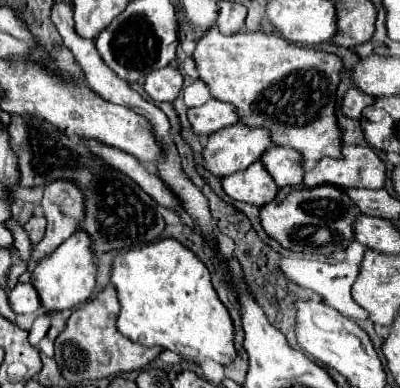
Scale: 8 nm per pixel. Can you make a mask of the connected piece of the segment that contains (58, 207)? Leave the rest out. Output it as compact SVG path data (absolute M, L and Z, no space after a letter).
M54 179L44 185L44 199L40 201L40 205L48 219L48 229L44 239L34 245L34 263L52 253L60 243L64 243L74 231L80 229L86 207L84 193L70 179Z

